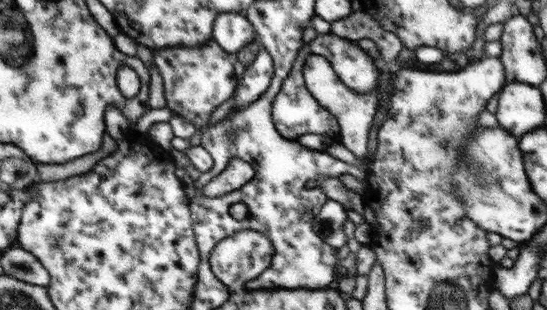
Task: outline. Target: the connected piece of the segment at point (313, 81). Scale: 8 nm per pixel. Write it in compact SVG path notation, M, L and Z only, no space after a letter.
M309 55L305 65L303 65L303 76L306 87L313 95L315 100L318 100L321 106L325 107L329 112L337 117L340 130L339 142L352 152L355 157L363 159L367 156L369 148L369 132L371 130L373 120L378 108L380 86L377 84L373 92L367 94L359 94L351 88L347 88L340 78L337 76L334 68L327 63L325 57L321 55Z

